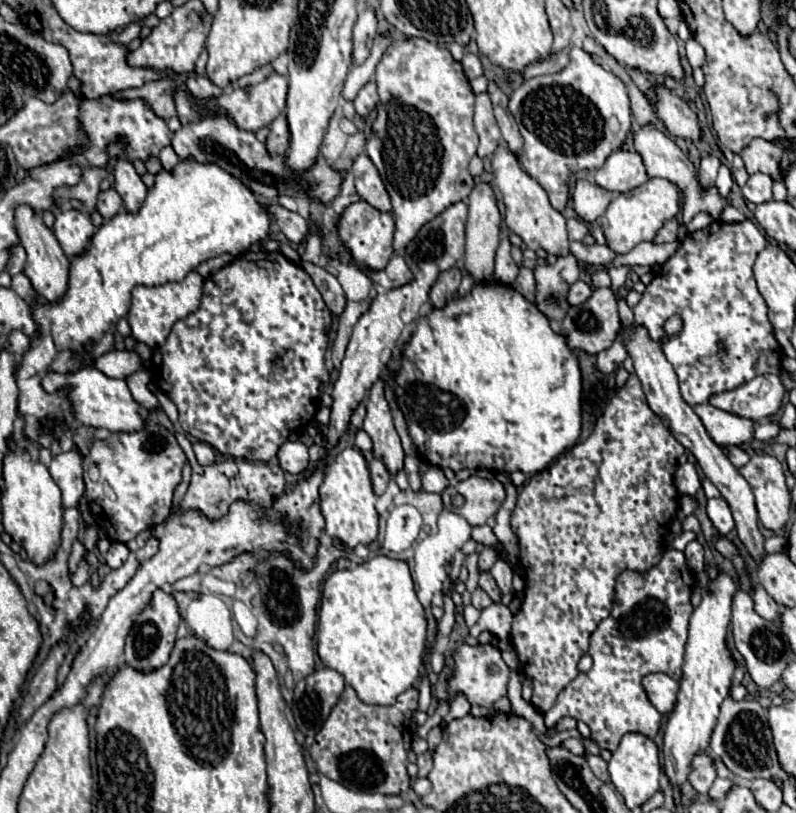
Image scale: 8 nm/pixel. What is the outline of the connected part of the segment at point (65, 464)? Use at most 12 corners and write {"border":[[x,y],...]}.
{"border":[[60,453],[50,475],[62,505],[76,507],[84,495],[82,455]]}

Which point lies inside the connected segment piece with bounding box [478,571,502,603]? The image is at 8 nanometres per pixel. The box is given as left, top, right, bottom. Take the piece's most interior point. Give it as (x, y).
(486, 582)

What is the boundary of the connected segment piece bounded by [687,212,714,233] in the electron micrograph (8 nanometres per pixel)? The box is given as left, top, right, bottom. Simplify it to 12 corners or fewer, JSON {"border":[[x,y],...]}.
{"border":[[700,212],[687,225],[692,233],[708,227],[714,219]]}

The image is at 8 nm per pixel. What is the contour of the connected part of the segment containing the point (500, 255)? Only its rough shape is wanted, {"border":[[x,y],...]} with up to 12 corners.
{"border":[[504,237],[496,251],[494,277],[512,285],[518,265],[510,257],[510,241]]}

